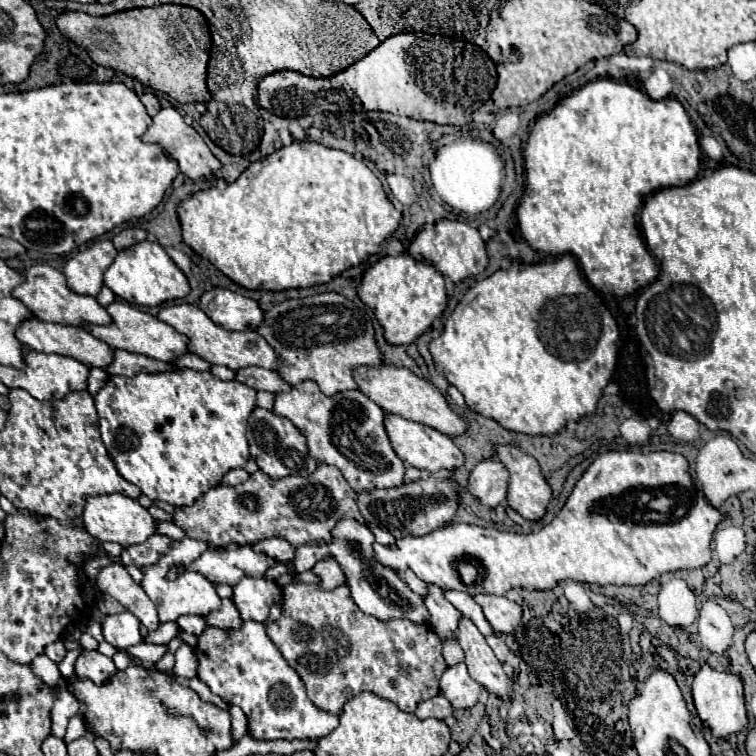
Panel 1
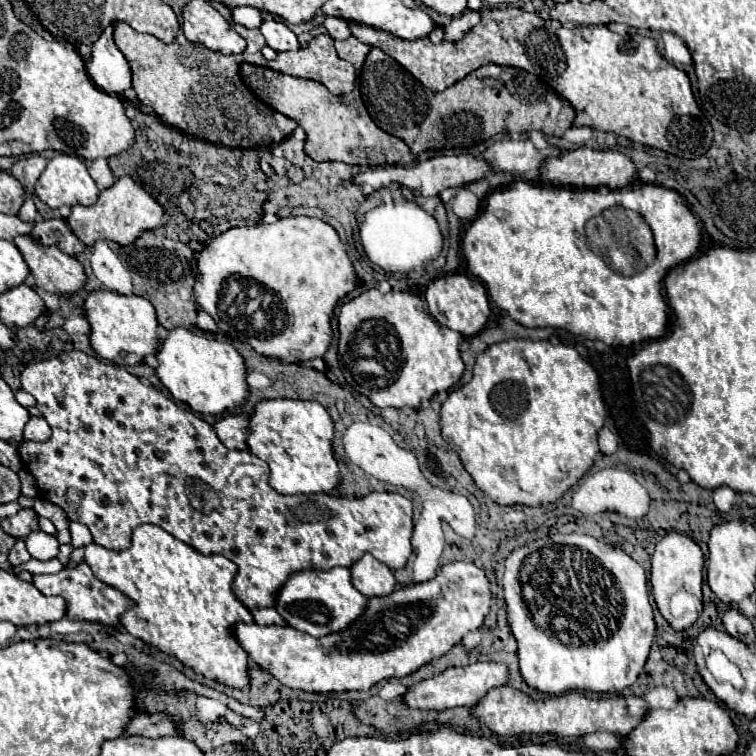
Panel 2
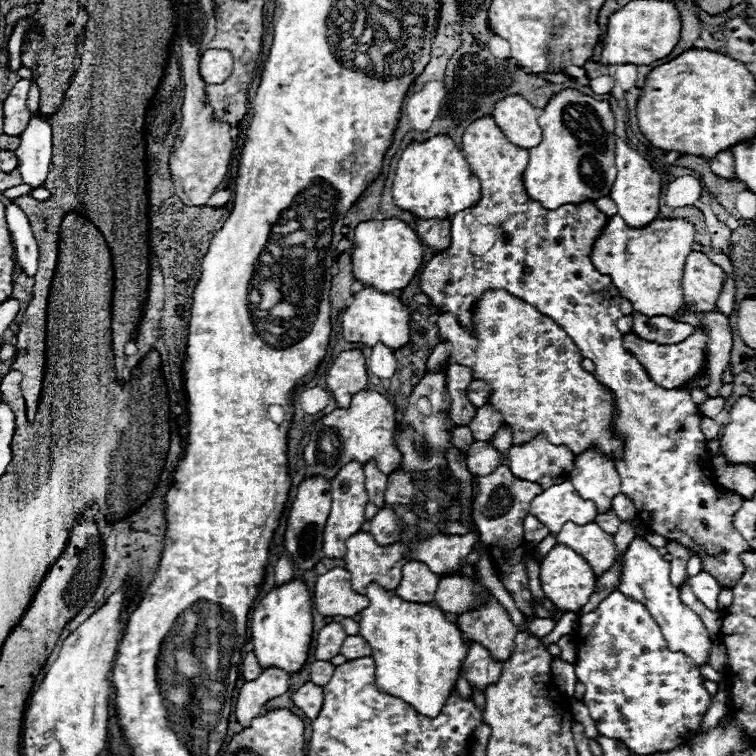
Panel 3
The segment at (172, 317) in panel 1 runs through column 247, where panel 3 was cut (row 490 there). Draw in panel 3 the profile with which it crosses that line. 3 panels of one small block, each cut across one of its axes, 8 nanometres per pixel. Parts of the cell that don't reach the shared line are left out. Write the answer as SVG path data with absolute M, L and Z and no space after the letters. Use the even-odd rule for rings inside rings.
M352 460L352 464L340 468L340 472L332 478L332 506L324 526L324 544L322 544L326 558L344 558L346 538L362 528L366 504L368 504L368 492L364 486L364 470L360 462Z

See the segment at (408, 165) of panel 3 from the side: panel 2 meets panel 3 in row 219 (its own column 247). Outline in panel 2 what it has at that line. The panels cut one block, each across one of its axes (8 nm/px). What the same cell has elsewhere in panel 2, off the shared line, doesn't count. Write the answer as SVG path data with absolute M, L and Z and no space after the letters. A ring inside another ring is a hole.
M262 400L248 420L248 450L270 466L268 484L278 494L332 492L340 482L338 464L332 456L334 426L330 414L318 402Z

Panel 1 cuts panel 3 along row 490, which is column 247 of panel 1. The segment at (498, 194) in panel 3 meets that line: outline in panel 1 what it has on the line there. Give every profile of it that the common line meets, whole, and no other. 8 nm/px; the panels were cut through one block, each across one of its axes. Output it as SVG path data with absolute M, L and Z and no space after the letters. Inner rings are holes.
M248 620L240 630L220 630L220 628L208 628L200 638L196 646L198 656L198 678L214 692L218 694L226 704L240 706L248 718L248 732L256 740L296 740L296 738L322 738L330 734L338 726L338 718L322 712L316 708L306 688L300 680L300 676L288 666L288 662L282 658L280 650L272 644L272 640L266 634L266 626L262 622Z

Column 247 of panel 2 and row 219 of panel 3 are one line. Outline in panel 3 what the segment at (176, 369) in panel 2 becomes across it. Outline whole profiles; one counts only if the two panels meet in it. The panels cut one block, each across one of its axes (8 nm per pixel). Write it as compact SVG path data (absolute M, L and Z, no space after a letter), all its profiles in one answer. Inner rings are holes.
M396 218L386 220L366 220L360 222L354 230L352 244L352 272L358 280L368 286L374 286L380 292L402 290L414 278L418 268L424 262L424 244L416 232Z

